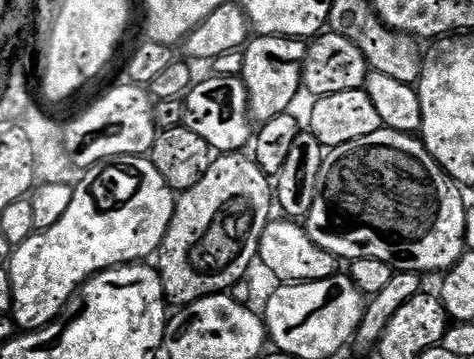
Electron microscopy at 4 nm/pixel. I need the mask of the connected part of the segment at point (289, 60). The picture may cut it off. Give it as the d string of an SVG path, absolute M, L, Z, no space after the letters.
M258 35L246 44L243 55L241 81L246 86L250 102L250 118L263 125L277 115L291 110L298 91L303 90L302 62L306 59L307 44L301 39L289 39L287 35Z

